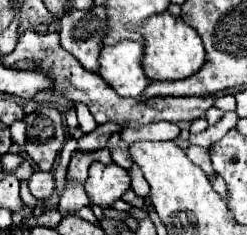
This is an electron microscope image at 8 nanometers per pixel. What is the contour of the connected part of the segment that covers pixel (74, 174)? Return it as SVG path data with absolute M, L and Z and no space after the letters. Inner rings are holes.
M101 149L101 151L95 151L95 153L73 153L71 157L71 163L69 163L69 169L67 169L67 177L71 181L79 181L79 183L85 183L87 181L87 169L93 161L99 161L99 159L107 159L107 149Z

